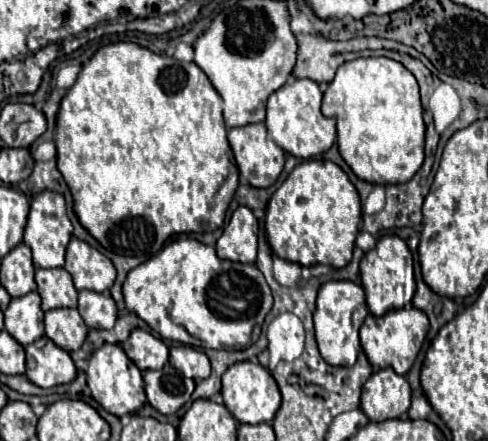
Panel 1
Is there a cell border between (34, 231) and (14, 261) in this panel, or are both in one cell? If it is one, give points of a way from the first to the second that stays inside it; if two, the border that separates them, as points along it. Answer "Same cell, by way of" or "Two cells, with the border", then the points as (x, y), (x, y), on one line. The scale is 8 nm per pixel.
Two cells, with the border (24, 243), (31, 249), (32, 259), (36, 267)

